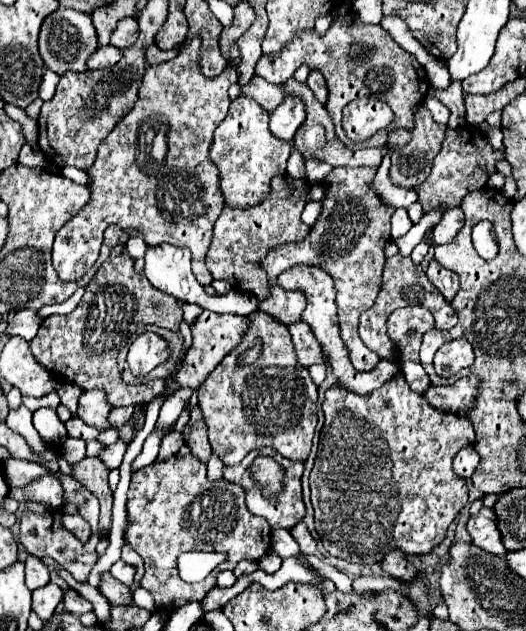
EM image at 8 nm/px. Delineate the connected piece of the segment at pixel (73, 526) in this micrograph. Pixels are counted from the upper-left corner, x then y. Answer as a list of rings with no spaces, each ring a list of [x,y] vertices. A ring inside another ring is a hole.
[[[62,513],[60,515],[60,525],[70,531],[80,543],[86,543],[90,539],[90,525],[88,521],[84,521],[80,515],[70,515],[70,513]]]

